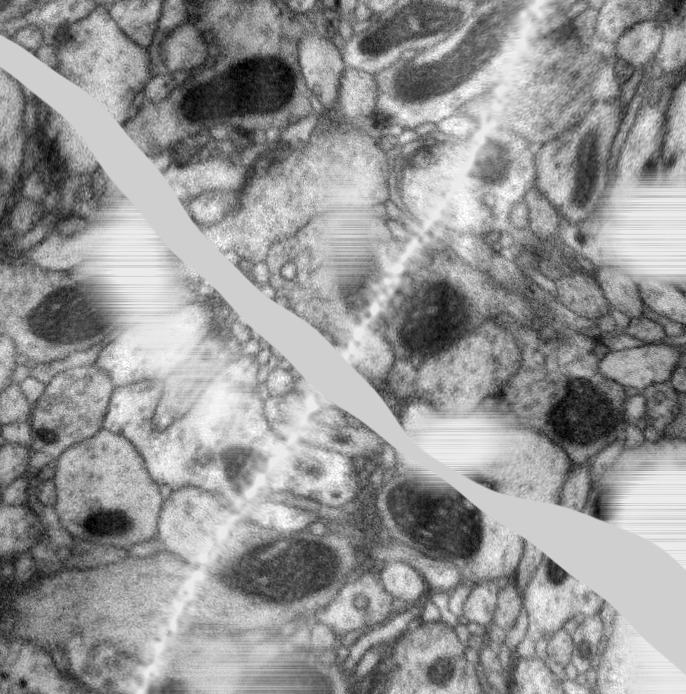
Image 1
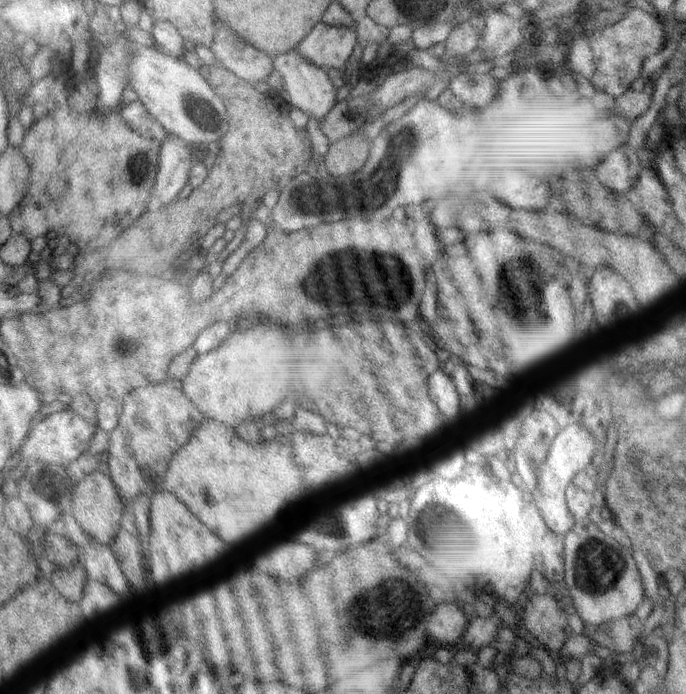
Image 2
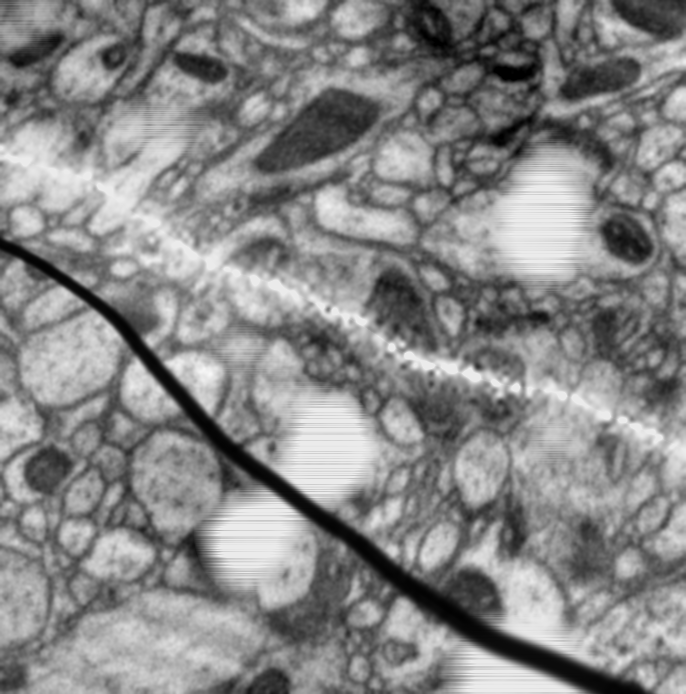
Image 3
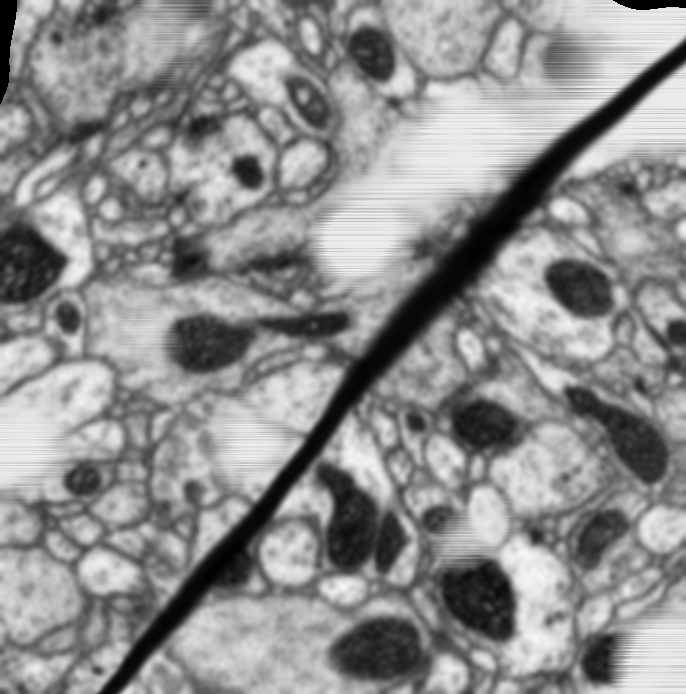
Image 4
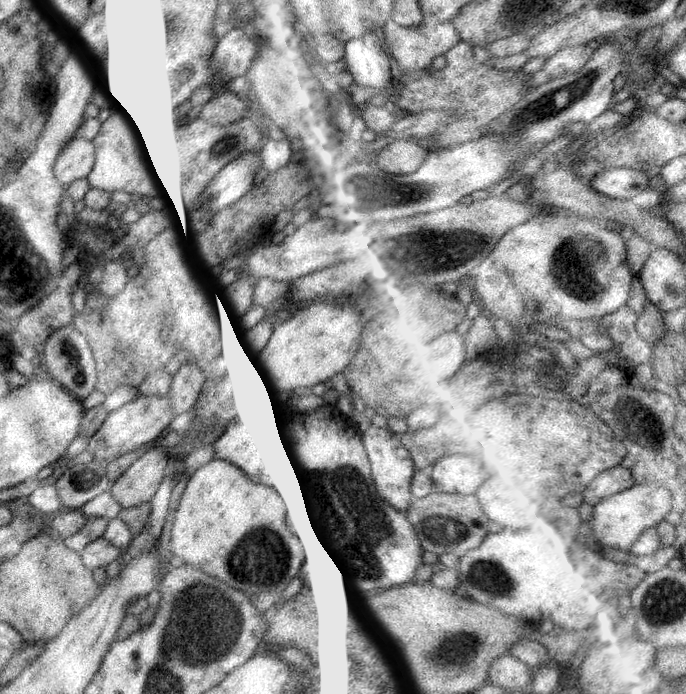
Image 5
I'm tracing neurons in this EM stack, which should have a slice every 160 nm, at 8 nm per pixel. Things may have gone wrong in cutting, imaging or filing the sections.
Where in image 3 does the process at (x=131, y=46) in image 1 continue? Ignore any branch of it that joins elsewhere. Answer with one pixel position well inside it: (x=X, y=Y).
(x=123, y=125)

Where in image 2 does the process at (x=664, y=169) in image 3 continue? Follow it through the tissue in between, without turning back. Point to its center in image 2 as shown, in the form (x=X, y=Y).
(x=618, y=171)

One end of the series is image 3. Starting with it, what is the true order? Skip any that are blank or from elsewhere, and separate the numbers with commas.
3, 1, 4, 2, 5

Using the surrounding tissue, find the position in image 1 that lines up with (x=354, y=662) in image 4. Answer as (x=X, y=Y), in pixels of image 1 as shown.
(x=294, y=583)

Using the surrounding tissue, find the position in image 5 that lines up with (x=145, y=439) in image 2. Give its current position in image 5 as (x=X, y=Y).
(x=207, y=419)

